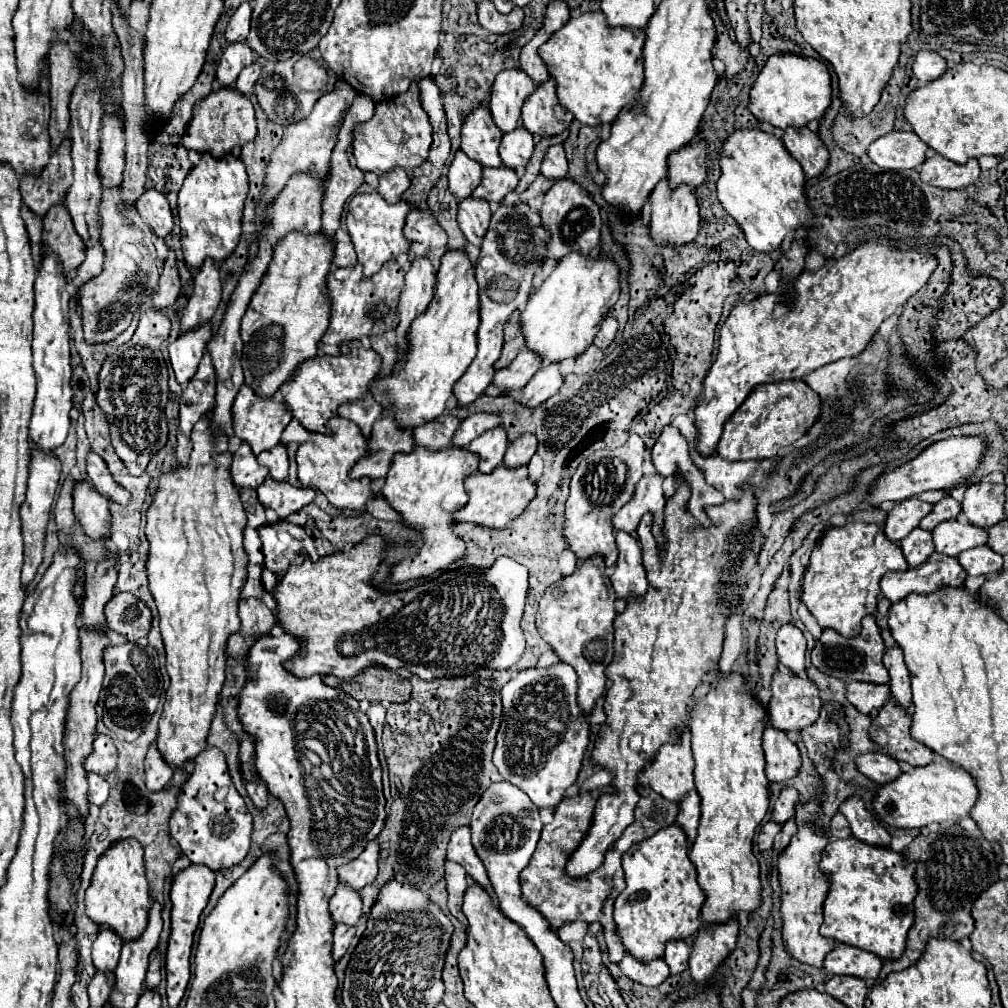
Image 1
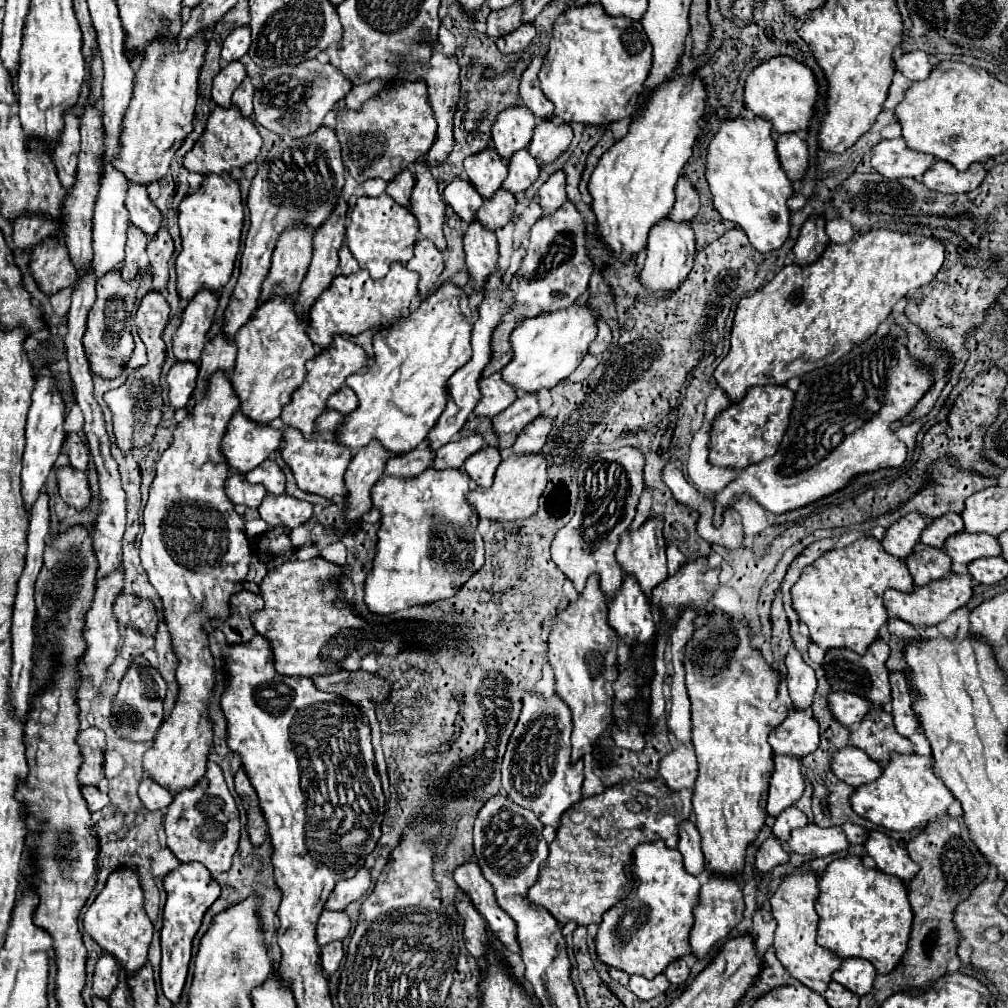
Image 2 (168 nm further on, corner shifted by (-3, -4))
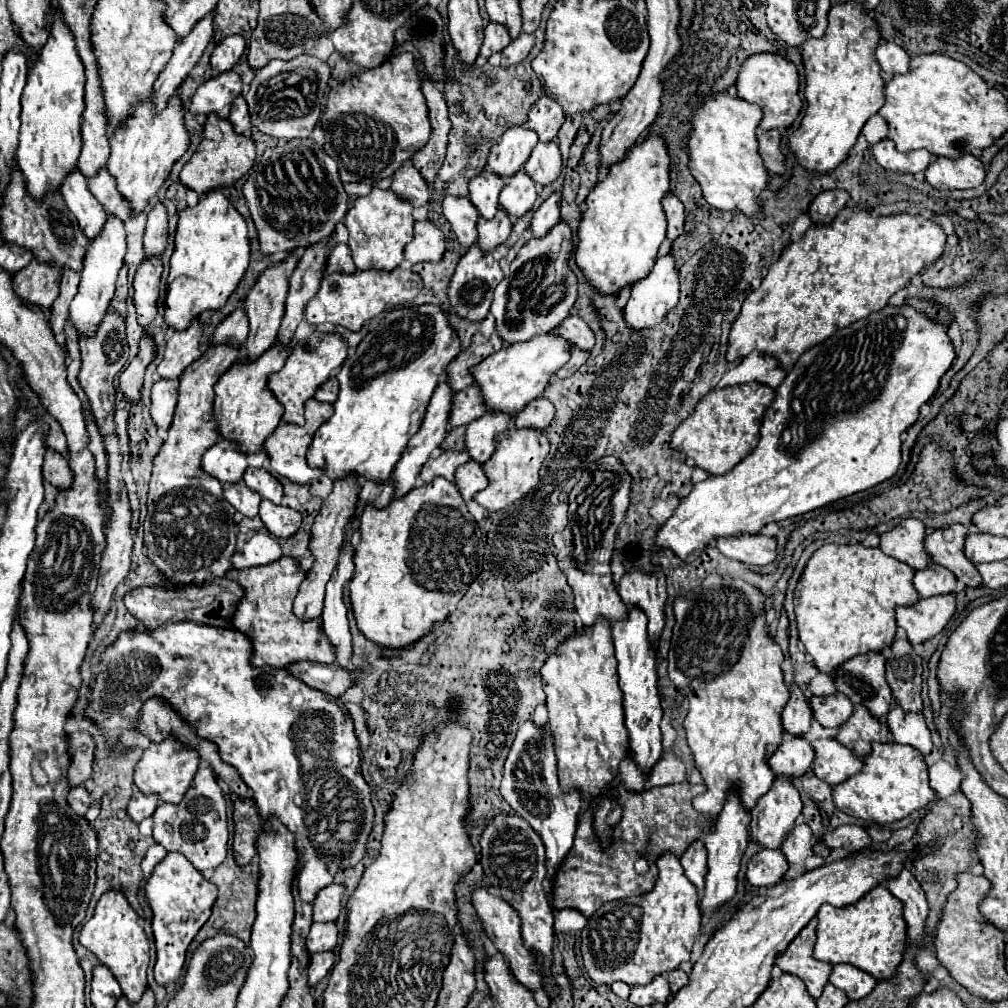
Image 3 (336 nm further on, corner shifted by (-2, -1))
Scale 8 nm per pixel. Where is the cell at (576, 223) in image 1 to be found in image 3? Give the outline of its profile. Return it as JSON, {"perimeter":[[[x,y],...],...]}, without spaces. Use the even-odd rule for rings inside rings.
{"perimeter":[[[565,220],[555,224],[545,236],[531,238],[521,246],[509,272],[499,282],[491,304],[497,320],[497,332],[503,342],[521,342],[533,334],[543,334],[559,326],[577,300],[577,276],[569,268],[573,254],[573,234]]]}

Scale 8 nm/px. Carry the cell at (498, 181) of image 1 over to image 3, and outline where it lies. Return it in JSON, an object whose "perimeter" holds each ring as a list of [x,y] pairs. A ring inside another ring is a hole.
{"perimeter":[[[499,208],[495,218],[491,218],[491,220],[481,216],[479,222],[477,222],[477,230],[479,230],[477,244],[481,246],[483,252],[495,250],[495,246],[499,246],[499,244],[503,244],[507,240],[509,232],[511,232],[511,226],[513,226],[511,218],[503,208]]]}

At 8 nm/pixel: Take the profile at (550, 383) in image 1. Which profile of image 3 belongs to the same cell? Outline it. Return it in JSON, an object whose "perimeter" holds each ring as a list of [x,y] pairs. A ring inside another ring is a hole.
{"perimeter":[[[487,410],[485,416],[471,422],[465,434],[465,450],[471,454],[471,458],[477,462],[487,462],[495,452],[495,440],[509,430],[511,420],[511,414]]]}

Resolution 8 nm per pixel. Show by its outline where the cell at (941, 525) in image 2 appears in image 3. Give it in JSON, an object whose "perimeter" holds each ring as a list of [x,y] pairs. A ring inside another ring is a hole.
{"perimeter":[[[961,524],[935,528],[931,534],[925,536],[925,550],[935,562],[949,568],[967,586],[977,586],[981,584],[981,576],[977,574],[975,564],[969,562],[963,554],[965,536],[967,528]]]}

